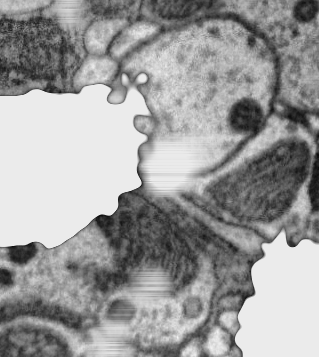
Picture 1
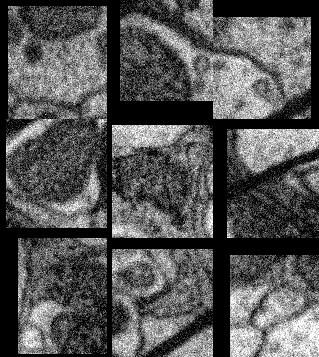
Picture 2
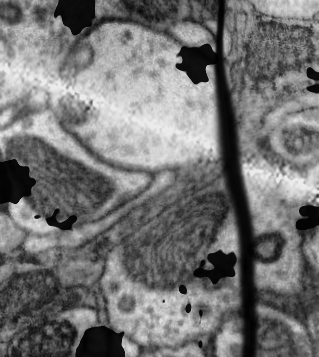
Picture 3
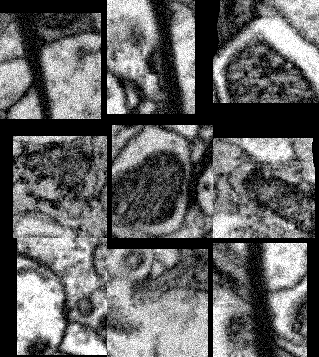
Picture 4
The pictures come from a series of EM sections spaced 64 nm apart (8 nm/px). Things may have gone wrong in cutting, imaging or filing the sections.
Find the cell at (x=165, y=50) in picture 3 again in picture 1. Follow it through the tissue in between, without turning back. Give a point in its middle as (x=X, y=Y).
(x=182, y=105)

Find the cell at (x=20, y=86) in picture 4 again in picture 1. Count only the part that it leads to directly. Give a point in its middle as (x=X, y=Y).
(x=96, y=76)

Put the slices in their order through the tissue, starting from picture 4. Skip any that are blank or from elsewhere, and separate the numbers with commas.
4, 2, 3, 1

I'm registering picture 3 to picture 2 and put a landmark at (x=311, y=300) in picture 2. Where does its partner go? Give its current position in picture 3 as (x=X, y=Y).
(x=157, y=29)

